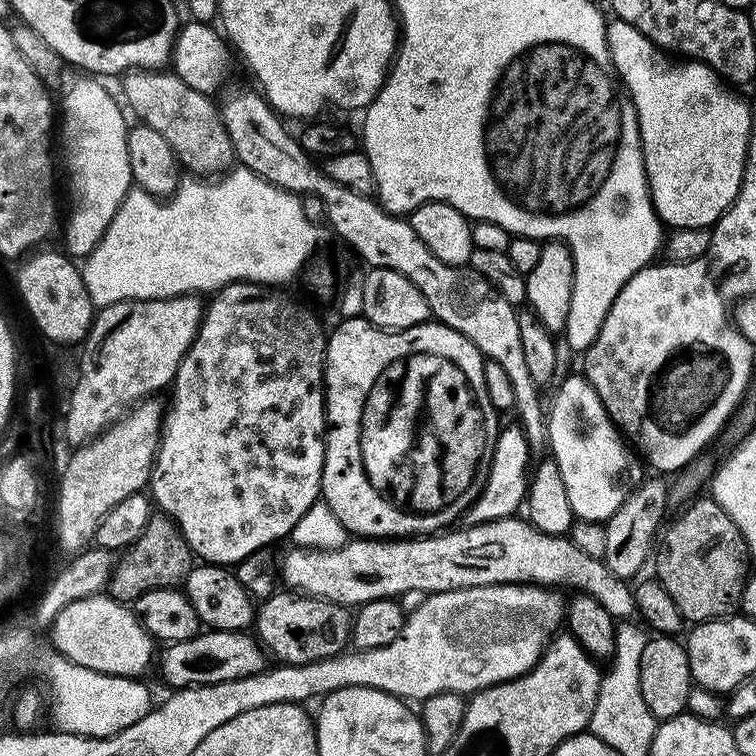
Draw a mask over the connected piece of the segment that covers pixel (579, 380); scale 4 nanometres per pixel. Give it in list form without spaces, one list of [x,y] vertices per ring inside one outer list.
[[[582,374],[568,376],[561,382],[560,389],[552,400],[552,409],[549,407],[546,412],[546,440],[549,445],[552,443],[550,456],[556,461],[556,468],[566,486],[573,517],[580,519],[581,516],[584,520],[607,522],[626,499],[620,479],[628,468],[629,445],[617,424],[608,416],[594,386],[590,386],[590,382]]]

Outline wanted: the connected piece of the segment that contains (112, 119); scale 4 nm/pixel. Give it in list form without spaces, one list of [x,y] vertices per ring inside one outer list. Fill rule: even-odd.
[[[81,75],[81,80],[76,80],[64,92],[64,97],[58,100],[58,156],[64,159],[64,172],[68,175],[68,196],[72,199],[72,209],[68,212],[68,225],[63,225],[62,236],[64,232],[64,244],[67,255],[72,258],[83,258],[90,255],[94,250],[94,246],[98,246],[98,242],[106,234],[106,230],[110,226],[110,222],[114,218],[114,214],[118,214],[118,206],[122,206],[122,202],[126,198],[126,194],[133,187],[132,171],[130,170],[130,154],[126,152],[126,142],[128,141],[129,121],[124,121],[125,109],[122,107],[121,101],[116,100],[99,84],[99,79],[93,78],[91,75]]]

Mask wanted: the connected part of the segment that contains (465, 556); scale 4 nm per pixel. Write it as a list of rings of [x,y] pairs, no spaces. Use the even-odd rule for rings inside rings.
[[[507,516],[506,518],[502,518],[501,520],[491,520],[490,522],[486,522],[485,524],[469,523],[467,525],[467,527],[468,528],[460,528],[457,530],[457,532],[448,532],[449,530],[444,530],[444,531],[441,531],[439,534],[424,534],[424,535],[421,535],[419,538],[384,538],[384,539],[352,538],[352,539],[349,539],[348,543],[345,544],[343,548],[326,548],[326,549],[321,550],[319,548],[301,548],[299,546],[292,546],[292,549],[290,549],[289,552],[286,553],[285,556],[282,557],[280,560],[280,576],[282,579],[285,580],[286,583],[289,584],[290,587],[297,588],[297,590],[295,590],[297,593],[303,594],[305,597],[316,597],[320,600],[326,600],[332,604],[339,604],[339,605],[345,605],[345,606],[359,606],[359,605],[369,603],[374,599],[400,598],[404,592],[410,591],[410,590],[420,590],[424,594],[431,594],[431,593],[442,592],[442,591],[453,591],[453,590],[455,590],[455,588],[482,587],[482,586],[490,586],[491,584],[521,584],[521,585],[537,585],[537,586],[549,586],[548,584],[569,584],[570,587],[576,588],[576,589],[572,589],[572,590],[579,590],[585,596],[593,596],[595,598],[595,600],[598,603],[600,603],[600,605],[603,606],[603,608],[606,609],[607,612],[612,616],[613,621],[624,622],[624,621],[627,621],[629,618],[635,617],[637,615],[636,603],[634,603],[632,600],[632,588],[630,587],[629,581],[619,580],[619,578],[617,578],[617,576],[615,576],[614,573],[612,571],[610,571],[609,568],[605,568],[603,559],[596,557],[596,560],[595,560],[595,558],[592,557],[590,553],[583,552],[583,550],[580,549],[579,546],[576,545],[574,541],[568,540],[568,539],[572,539],[572,538],[569,538],[567,535],[551,536],[550,534],[546,534],[545,532],[540,532],[527,519],[517,518],[516,516]]]

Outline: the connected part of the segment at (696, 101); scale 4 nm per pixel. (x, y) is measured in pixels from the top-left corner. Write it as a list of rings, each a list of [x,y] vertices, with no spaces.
[[[612,18],[607,25],[606,42],[612,65],[636,108],[640,145],[644,151],[644,173],[656,214],[672,230],[708,228],[736,201],[744,181],[748,143],[754,135],[752,112],[747,102],[738,93],[731,92],[736,90],[729,87],[708,64],[701,64],[699,60],[673,58],[625,20]]]

